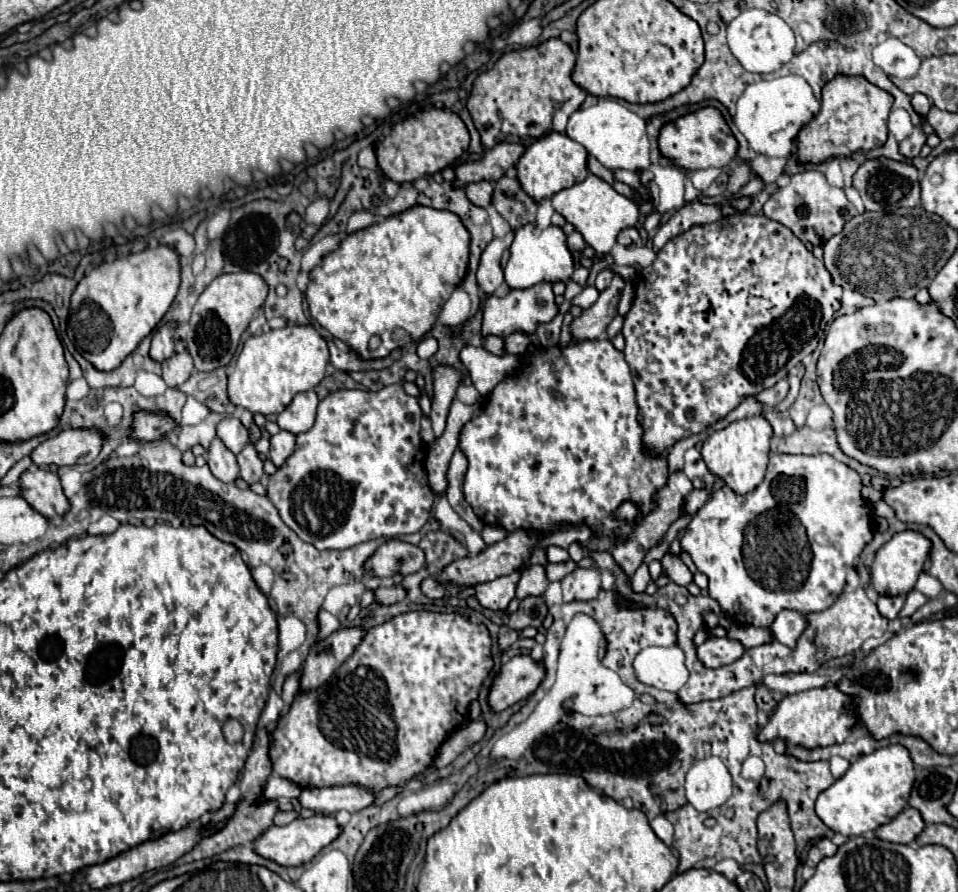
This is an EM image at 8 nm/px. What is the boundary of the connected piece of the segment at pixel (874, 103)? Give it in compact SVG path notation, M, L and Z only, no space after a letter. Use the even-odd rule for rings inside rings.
M835 76L823 86L821 112L801 128L797 136L797 158L805 162L825 162L831 156L849 156L857 150L871 150L883 146L887 140L887 116L893 96L879 86L867 82L863 76Z

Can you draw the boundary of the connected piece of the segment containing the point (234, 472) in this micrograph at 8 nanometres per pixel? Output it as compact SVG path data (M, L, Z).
M215 436L215 440L209 446L207 464L209 464L211 472L213 472L213 476L223 480L223 482L233 484L235 478L239 476L239 466L237 466L235 454L217 436Z

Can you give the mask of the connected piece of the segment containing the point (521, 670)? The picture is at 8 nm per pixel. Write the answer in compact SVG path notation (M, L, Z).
M527 654L513 656L507 664L501 666L501 672L497 674L489 692L489 704L493 712L511 708L519 700L531 696L541 684L543 676L545 672L541 662L533 660Z

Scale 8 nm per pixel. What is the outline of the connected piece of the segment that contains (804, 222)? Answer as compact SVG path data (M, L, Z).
M815 170L791 176L791 182L785 188L779 188L765 202L763 212L767 218L787 226L799 240L811 242L815 246L823 246L831 236L839 234L845 222L849 222L857 214L855 206L847 200L845 192L837 186L831 186L827 178Z

